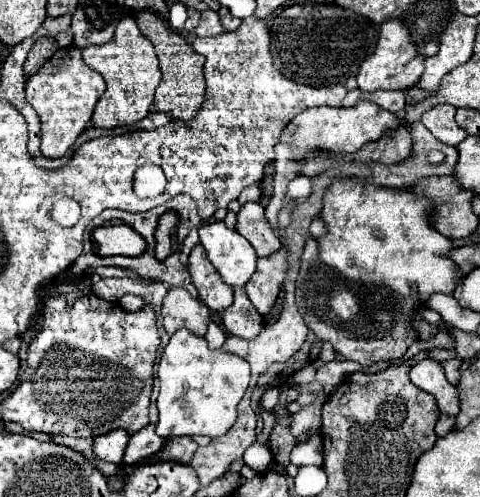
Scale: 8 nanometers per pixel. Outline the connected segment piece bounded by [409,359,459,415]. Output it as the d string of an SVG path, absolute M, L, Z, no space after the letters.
M425 359L411 367L411 383L419 389L425 389L437 399L437 405L443 413L457 415L459 413L459 391L457 385L451 385L443 373L443 367L435 359Z

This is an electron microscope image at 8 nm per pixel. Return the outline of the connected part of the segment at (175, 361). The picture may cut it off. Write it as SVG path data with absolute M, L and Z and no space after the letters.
M179 329L171 335L161 353L157 375L161 381L157 397L157 435L163 439L193 435L217 437L227 433L237 419L237 403L243 399L249 385L247 361L223 349L211 351L203 337L195 337L187 329Z

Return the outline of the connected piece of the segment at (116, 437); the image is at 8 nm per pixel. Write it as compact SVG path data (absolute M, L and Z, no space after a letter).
M123 429L111 431L107 435L99 435L99 437L93 439L93 453L101 461L121 463L127 441L129 441L129 435Z

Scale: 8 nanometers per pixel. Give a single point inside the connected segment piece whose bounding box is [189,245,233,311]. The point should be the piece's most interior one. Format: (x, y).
(214, 292)

